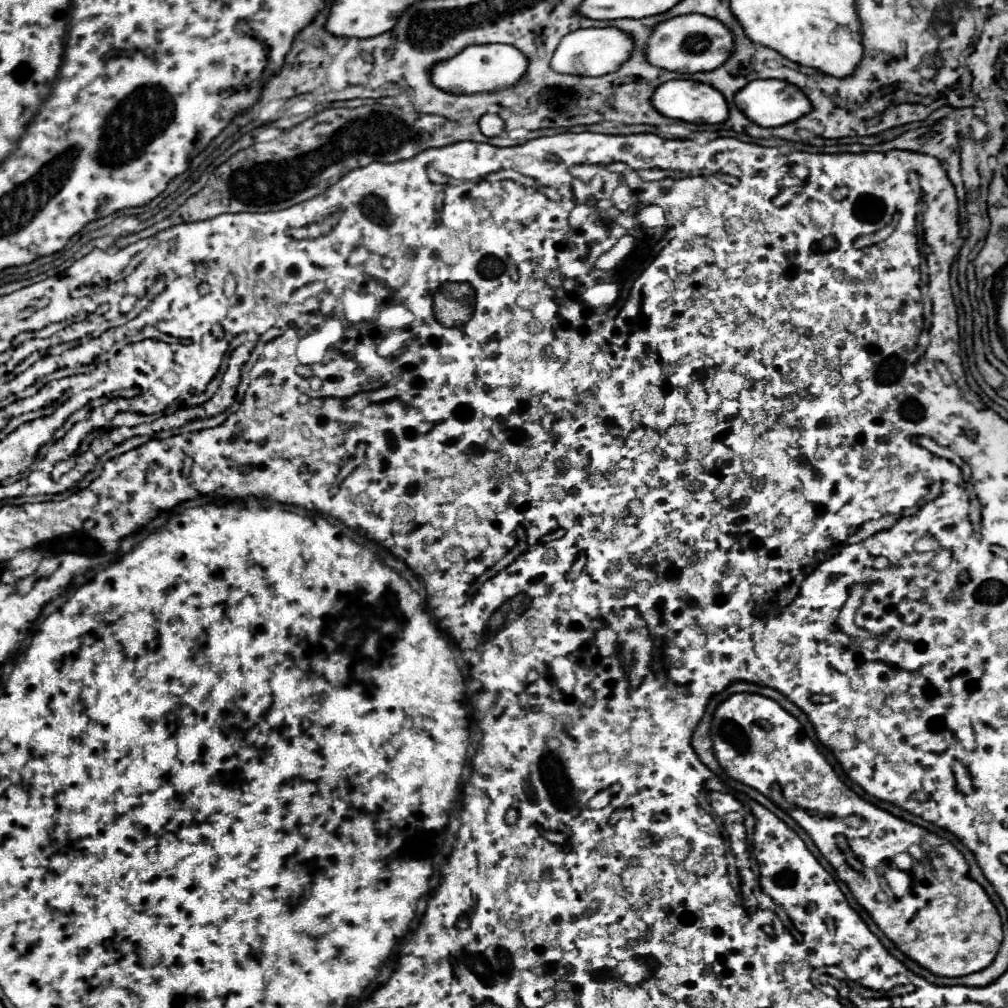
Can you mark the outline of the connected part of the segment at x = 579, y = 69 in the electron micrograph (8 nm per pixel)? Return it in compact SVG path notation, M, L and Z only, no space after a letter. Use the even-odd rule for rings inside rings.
M616 27L578 29L574 33L568 33L560 41L552 57L552 69L558 73L570 73L580 77L602 77L618 71L632 57L632 51L634 51L634 39Z

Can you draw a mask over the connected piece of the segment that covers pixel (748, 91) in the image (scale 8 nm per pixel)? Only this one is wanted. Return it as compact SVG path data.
M756 79L744 87L744 91L736 93L736 105L740 111L760 127L782 127L794 123L796 119L808 115L812 111L810 99L792 83L778 81L778 79Z

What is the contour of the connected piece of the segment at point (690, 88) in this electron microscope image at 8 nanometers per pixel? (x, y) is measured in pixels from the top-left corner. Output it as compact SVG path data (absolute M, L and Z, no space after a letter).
M676 79L676 81L662 83L654 91L652 103L662 115L666 115L670 119L688 121L688 123L716 125L716 123L724 123L728 119L728 105L726 105L724 95L720 95L720 91L716 91L708 83L698 83L698 81L690 81L690 79Z

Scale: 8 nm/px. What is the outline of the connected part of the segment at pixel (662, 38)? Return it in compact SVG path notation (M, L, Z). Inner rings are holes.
M682 15L660 23L656 31L650 35L646 57L652 65L676 71L676 73L698 73L698 71L714 71L728 61L734 53L734 37L732 31L718 19L708 15Z

